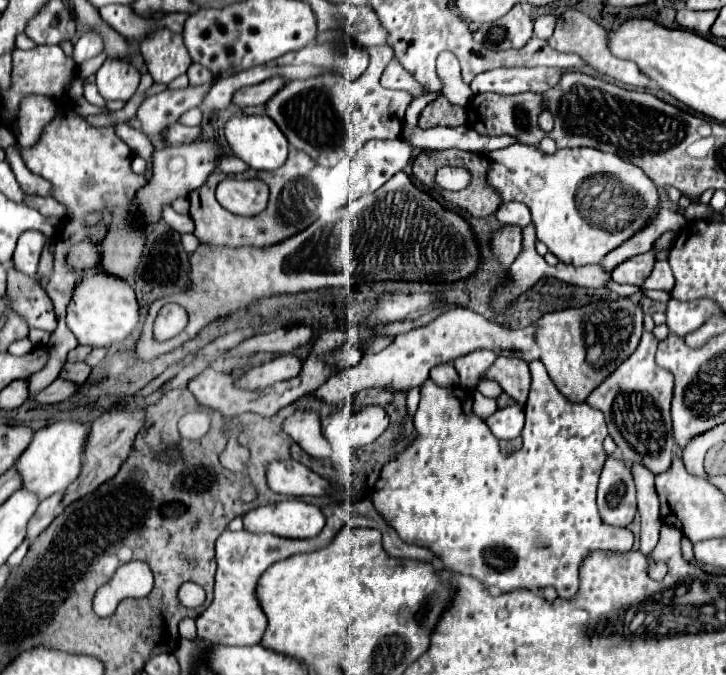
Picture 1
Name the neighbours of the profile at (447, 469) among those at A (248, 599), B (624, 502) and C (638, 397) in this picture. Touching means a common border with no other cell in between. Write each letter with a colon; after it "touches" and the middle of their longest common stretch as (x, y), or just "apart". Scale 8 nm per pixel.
A: touches (397, 533)
B: touches (597, 501)
C: touches (602, 413)

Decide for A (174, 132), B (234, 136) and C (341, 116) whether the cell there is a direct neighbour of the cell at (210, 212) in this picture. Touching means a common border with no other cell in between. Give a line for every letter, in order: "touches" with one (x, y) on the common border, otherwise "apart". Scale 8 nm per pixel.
A: apart
B: touches (271, 170)
C: touches (304, 152)

